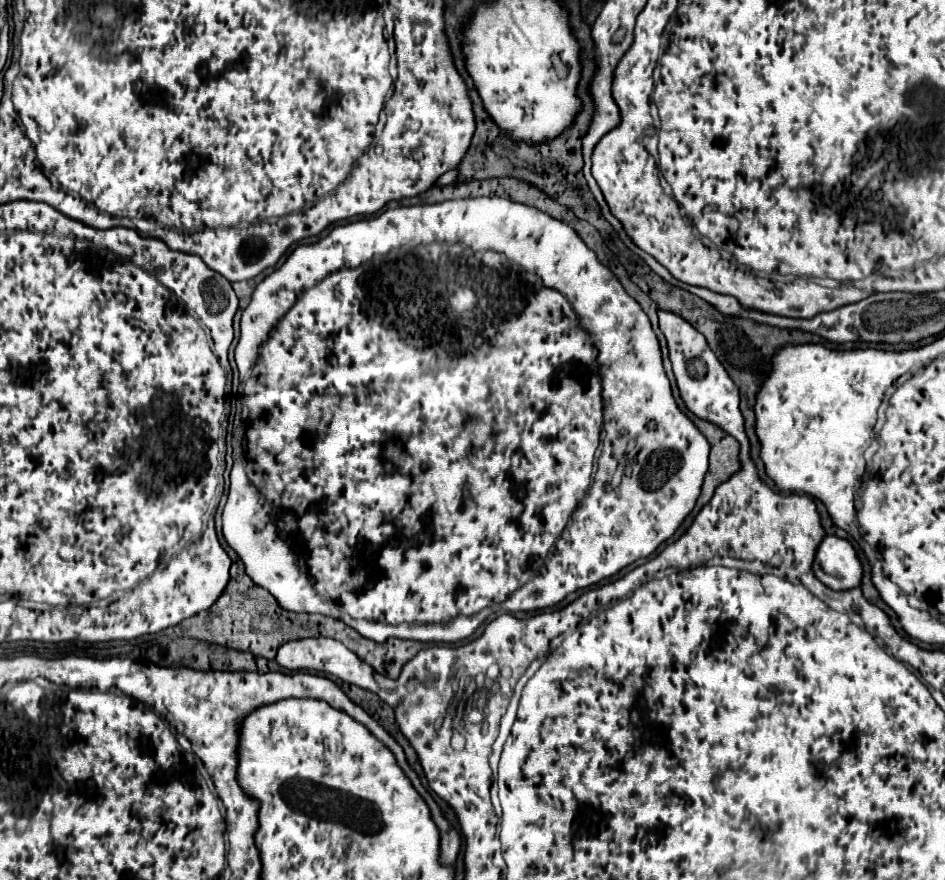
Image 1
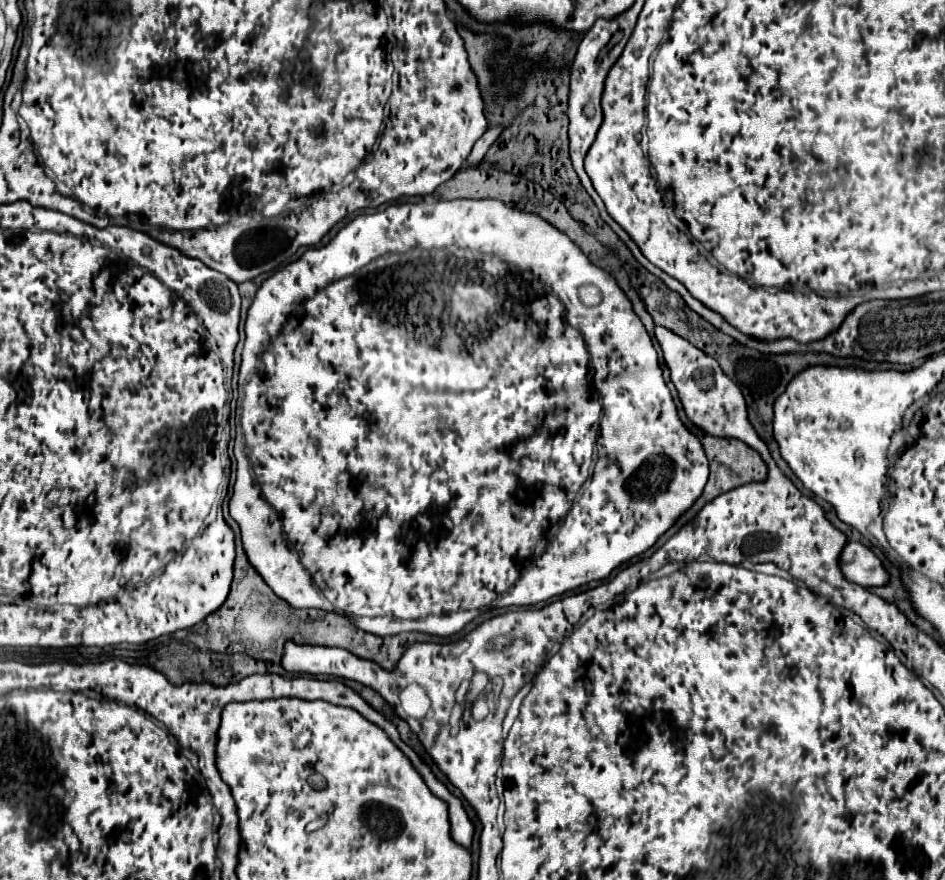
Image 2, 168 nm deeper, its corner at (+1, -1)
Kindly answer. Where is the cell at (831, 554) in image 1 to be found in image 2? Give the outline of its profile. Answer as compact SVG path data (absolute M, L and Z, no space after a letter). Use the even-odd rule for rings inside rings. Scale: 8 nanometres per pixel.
M847 543L841 553L841 569L849 581L863 587L881 587L889 583L889 573L881 559L861 543Z

